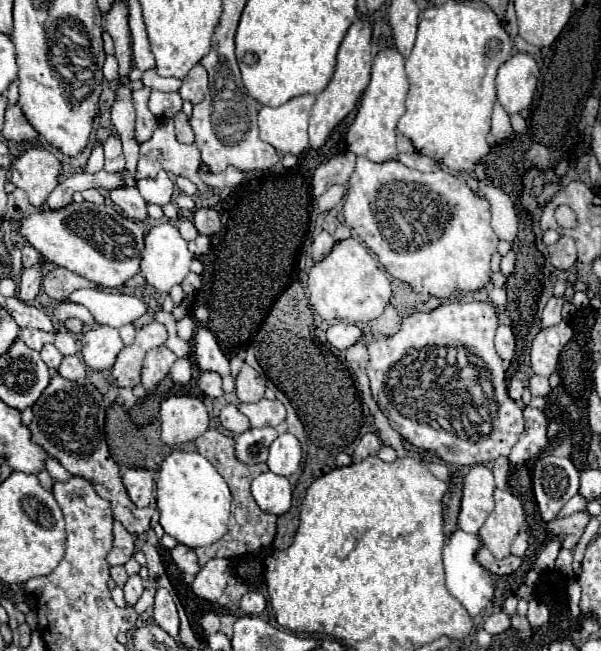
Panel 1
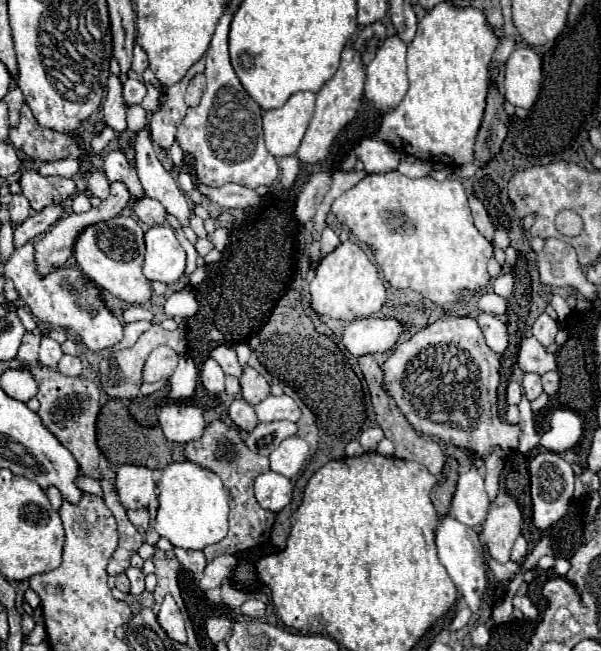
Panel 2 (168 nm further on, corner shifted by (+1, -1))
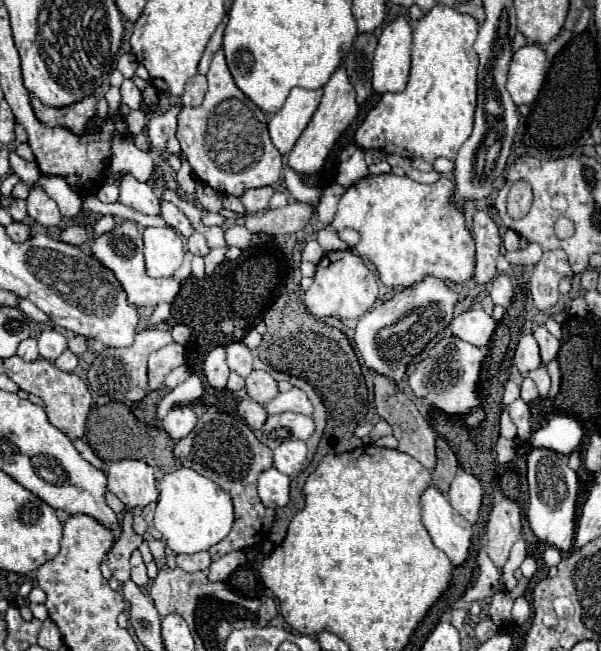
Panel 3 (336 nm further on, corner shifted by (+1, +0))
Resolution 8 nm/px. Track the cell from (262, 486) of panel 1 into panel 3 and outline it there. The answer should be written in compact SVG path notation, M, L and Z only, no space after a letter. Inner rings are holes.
M274 467L262 471L258 477L258 495L266 507L284 507L290 499L290 477Z

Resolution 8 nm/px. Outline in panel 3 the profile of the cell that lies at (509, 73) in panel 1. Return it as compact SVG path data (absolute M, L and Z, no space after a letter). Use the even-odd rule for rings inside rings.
M538 45L520 47L510 61L506 89L516 105L532 105L546 75L546 57Z

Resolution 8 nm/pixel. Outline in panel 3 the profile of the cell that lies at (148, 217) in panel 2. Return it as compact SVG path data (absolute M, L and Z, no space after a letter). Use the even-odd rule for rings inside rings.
M162 201L160 203L160 217L170 225L170 227L174 227L176 231L180 231L184 237L190 237L192 235L192 225L188 223L188 219L184 217L184 213L178 209L178 207L174 207L172 203L168 203L168 201Z

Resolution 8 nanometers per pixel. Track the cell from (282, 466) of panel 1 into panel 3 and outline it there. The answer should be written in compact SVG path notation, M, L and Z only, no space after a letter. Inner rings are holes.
M286 439L274 451L274 467L288 477L300 473L304 461L306 461L306 443L300 439Z

